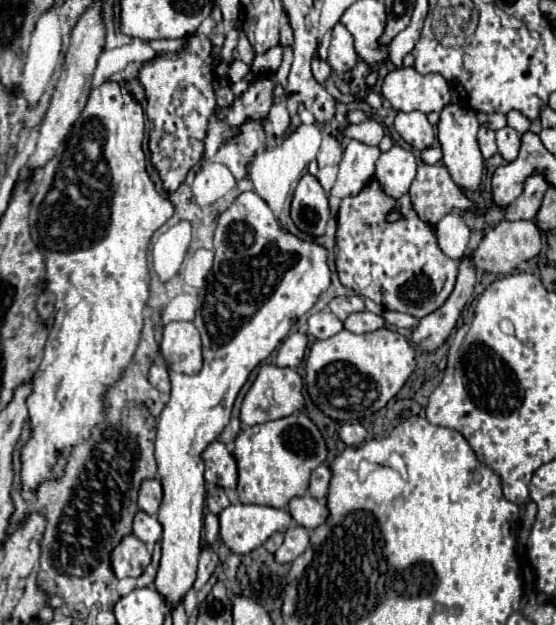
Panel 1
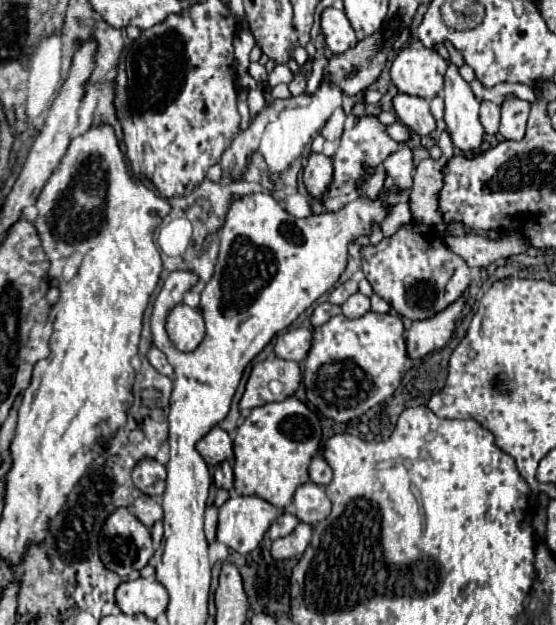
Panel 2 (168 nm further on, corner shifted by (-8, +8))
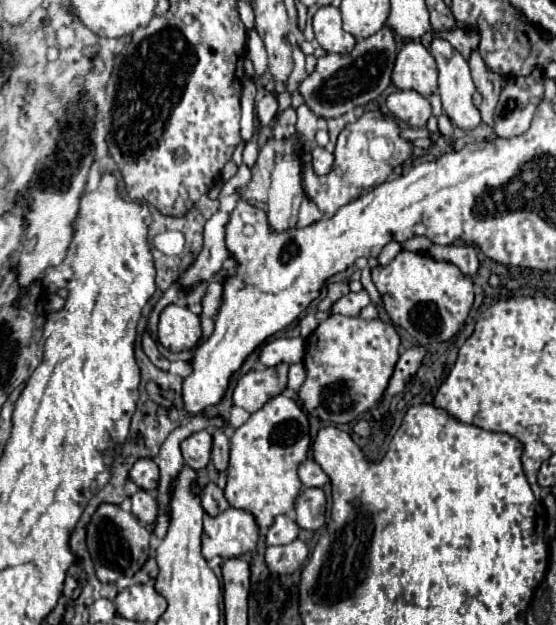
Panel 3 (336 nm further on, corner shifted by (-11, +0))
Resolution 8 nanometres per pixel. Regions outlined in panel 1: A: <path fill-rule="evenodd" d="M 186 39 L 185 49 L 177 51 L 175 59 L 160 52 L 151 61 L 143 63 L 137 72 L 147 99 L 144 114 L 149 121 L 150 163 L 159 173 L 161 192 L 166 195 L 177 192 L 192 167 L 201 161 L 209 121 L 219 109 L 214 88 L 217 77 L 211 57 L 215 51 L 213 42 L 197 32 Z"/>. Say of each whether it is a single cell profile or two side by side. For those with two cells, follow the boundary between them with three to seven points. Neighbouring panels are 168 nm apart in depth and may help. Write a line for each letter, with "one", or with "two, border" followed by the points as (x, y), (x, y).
A: one

